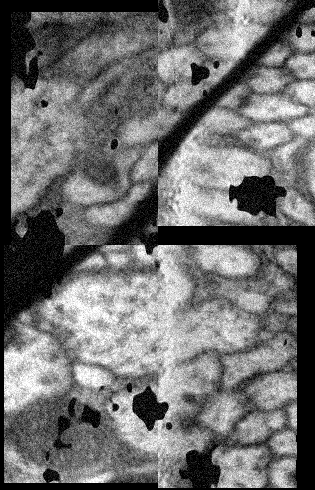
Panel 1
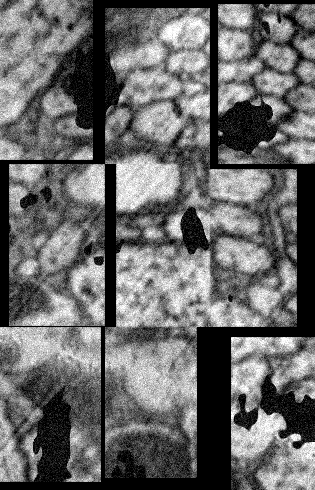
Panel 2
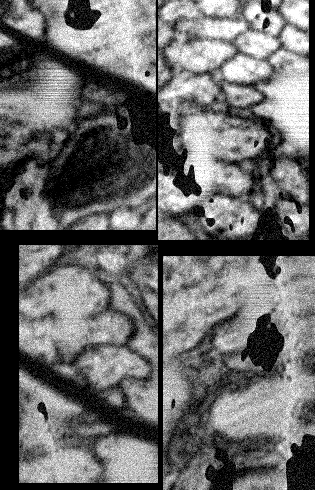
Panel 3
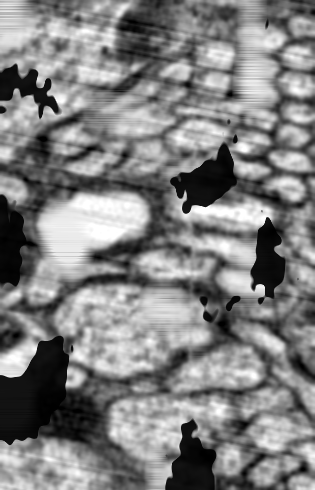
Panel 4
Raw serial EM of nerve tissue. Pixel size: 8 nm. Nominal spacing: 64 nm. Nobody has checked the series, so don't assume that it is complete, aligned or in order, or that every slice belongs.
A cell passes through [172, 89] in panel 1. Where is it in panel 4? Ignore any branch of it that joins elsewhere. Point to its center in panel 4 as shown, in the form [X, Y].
[168, 97]

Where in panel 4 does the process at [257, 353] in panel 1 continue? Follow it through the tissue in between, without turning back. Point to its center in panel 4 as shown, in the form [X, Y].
[268, 399]

